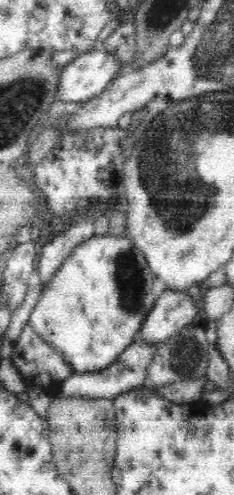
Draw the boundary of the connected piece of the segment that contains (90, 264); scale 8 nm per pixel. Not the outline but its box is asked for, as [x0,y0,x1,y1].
[28,232,156,373]

